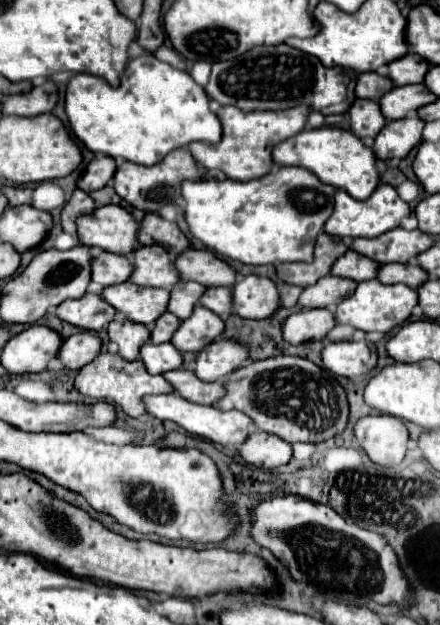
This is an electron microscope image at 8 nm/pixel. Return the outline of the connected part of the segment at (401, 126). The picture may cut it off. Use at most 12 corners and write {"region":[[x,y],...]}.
{"region":[[418,116],[388,122],[374,140],[380,160],[406,158],[422,140]]}

